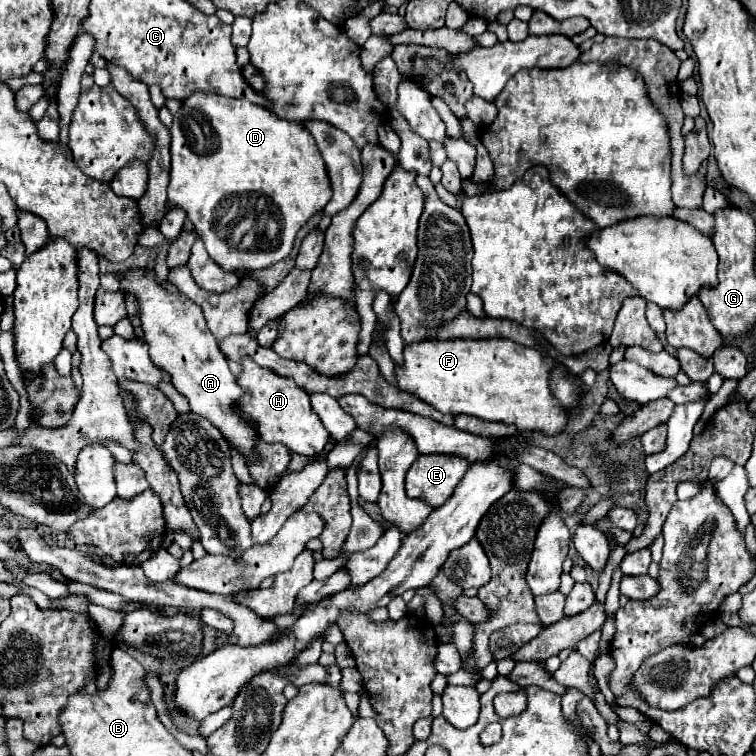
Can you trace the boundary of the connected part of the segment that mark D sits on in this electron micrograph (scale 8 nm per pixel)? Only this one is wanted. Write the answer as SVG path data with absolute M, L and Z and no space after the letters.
M195 91L171 123L169 203L183 209L203 239L209 257L227 273L265 269L291 253L297 231L331 199L325 163L313 135L295 121L277 117L247 99Z

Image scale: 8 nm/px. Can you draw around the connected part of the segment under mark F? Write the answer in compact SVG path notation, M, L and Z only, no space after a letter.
M449 339L449 341L415 341L403 347L403 363L395 365L395 377L401 391L415 395L417 399L429 403L441 413L465 413L485 421L513 423L521 433L541 431L545 435L555 435L565 429L569 421L567 409L557 403L549 391L549 371L553 361L543 357L537 349L525 347L509 339Z

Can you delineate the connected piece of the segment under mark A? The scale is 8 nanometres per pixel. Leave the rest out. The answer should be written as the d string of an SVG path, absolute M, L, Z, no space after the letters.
M131 269L117 273L117 277L121 283L121 293L133 295L137 301L143 339L149 345L153 363L171 375L171 383L183 397L187 397L193 413L209 419L217 429L221 427L225 439L247 455L257 435L255 429L239 419L239 415L233 411L237 399L241 399L241 387L237 385L235 375L229 371L225 355L217 347L217 341L207 327L201 307L185 299L185 295L181 295L173 283L157 281L155 271Z

